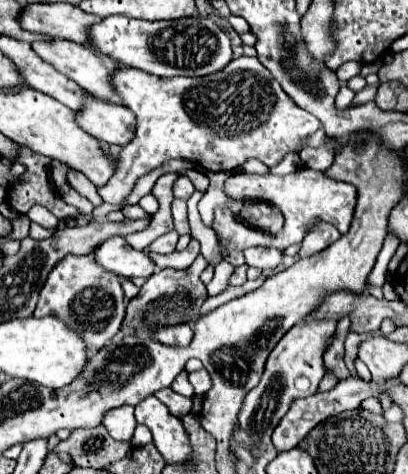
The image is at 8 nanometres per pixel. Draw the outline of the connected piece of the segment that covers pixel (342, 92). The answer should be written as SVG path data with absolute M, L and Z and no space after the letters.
M343 85L341 89L339 89L339 93L337 93L337 99L335 99L335 105L337 105L337 109L345 109L349 103L351 103L351 99L353 99L353 91L347 87L347 85Z

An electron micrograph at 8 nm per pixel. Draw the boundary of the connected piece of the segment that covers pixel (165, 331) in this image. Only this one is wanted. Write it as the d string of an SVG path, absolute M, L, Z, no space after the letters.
M173 325L173 327L161 327L157 329L155 337L165 343L165 345L179 345L179 347L187 347L191 343L193 331L189 325Z

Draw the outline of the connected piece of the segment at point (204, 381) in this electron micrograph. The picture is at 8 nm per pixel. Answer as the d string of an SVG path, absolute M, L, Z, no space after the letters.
M201 369L201 371L195 371L195 373L189 373L189 379L191 379L191 385L195 387L195 395L205 395L209 389L211 389L211 377L207 373L207 369Z

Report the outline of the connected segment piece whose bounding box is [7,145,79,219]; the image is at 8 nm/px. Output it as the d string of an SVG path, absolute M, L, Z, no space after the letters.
M19 145L15 159L9 161L23 163L27 167L27 171L21 175L21 181L11 185L7 191L7 203L13 211L25 215L33 205L43 205L57 219L75 219L79 215L79 209L61 201L55 193L49 179L49 157L37 155L31 149Z

